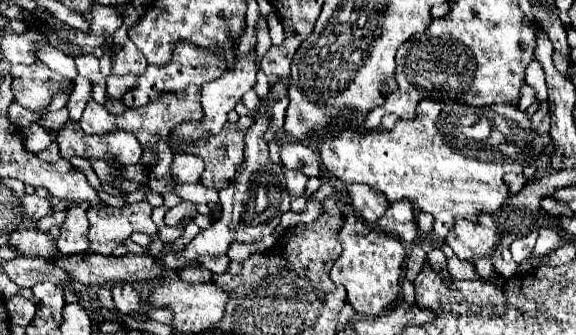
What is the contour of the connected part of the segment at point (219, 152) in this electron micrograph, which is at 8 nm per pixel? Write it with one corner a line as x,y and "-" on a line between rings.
239,102
235,111
240,116
240,120
235,123
227,122
222,129
222,134
214,138
206,138
198,150
186,150
188,154
196,154
204,158
206,170
200,178
204,186
210,188
222,188
230,178
234,178
238,166
244,162
244,136
246,130
254,124
252,112

